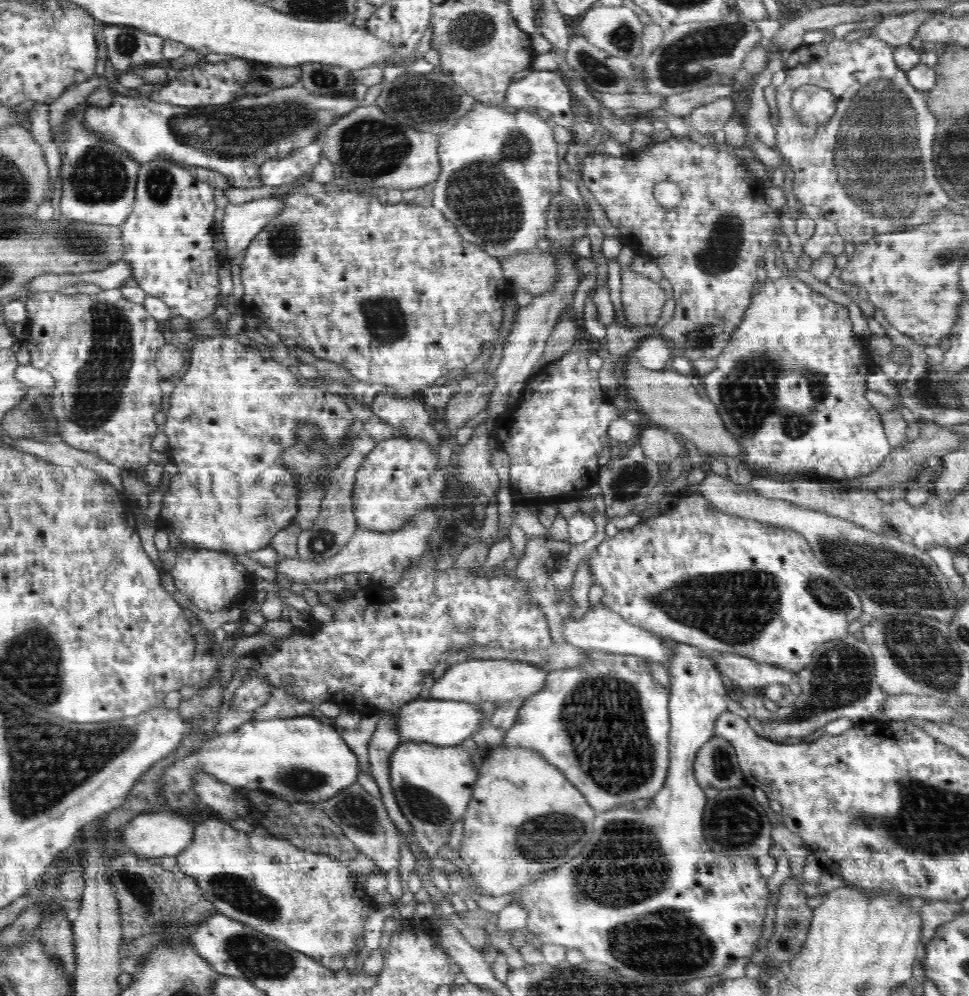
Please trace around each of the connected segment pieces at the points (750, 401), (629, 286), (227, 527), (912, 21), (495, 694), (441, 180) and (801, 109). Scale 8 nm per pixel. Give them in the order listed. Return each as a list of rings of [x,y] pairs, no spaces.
[[[791,274],[782,276],[771,281],[766,278],[766,282],[760,287],[756,282],[752,290],[752,298],[748,304],[746,312],[740,325],[732,332],[730,340],[717,356],[717,367],[711,372],[702,376],[702,382],[708,393],[708,398],[716,405],[718,414],[732,436],[739,440],[743,446],[743,453],[740,456],[752,470],[764,472],[764,474],[806,474],[815,472],[820,477],[829,476],[836,480],[853,479],[872,474],[882,464],[884,458],[892,452],[893,448],[888,443],[886,432],[882,426],[881,413],[874,409],[872,404],[866,400],[865,394],[866,376],[870,376],[874,370],[879,368],[874,361],[874,355],[869,351],[865,339],[856,336],[853,332],[853,324],[848,317],[847,307],[842,307],[838,303],[830,301],[826,296],[816,293],[814,289],[808,287]]]
[[[627,270],[621,276],[621,303],[628,326],[653,326],[664,308],[666,292],[646,276]]]
[[[197,336],[193,344],[192,356],[189,368],[185,375],[180,378],[170,396],[170,408],[166,413],[166,421],[162,425],[161,430],[168,436],[168,446],[166,454],[171,462],[178,466],[178,471],[171,476],[169,486],[166,487],[163,494],[163,504],[159,513],[159,518],[166,522],[166,526],[172,531],[172,534],[178,538],[178,541],[184,546],[191,549],[205,549],[212,551],[222,551],[232,555],[248,555],[248,552],[254,552],[266,546],[272,545],[275,535],[284,530],[286,526],[290,526],[294,522],[294,518],[298,508],[298,489],[296,480],[290,471],[281,463],[280,455],[286,446],[292,446],[297,441],[294,429],[299,422],[314,423],[320,427],[320,437],[326,443],[324,449],[328,452],[324,454],[326,457],[326,466],[322,470],[312,472],[316,487],[328,485],[331,480],[331,472],[336,465],[350,452],[351,444],[346,446],[345,434],[350,425],[354,422],[355,415],[348,409],[344,402],[344,396],[329,391],[321,391],[315,387],[315,380],[310,379],[307,384],[302,384],[298,378],[288,369],[288,366],[267,358],[263,350],[256,345],[244,345],[234,338],[226,338],[224,336],[202,337]]]
[[[915,10],[899,15],[888,15],[882,19],[881,23],[870,28],[872,37],[886,42],[893,50],[898,46],[909,45],[914,40],[920,24],[930,20],[934,14],[936,11]]]
[[[471,659],[456,665],[440,662],[433,672],[434,685],[428,695],[422,692],[420,699],[454,700],[460,702],[493,702],[502,706],[504,702],[523,700],[534,696],[544,688],[548,671],[541,670],[531,663],[517,662],[508,659]]]
[[[475,103],[474,109],[468,112],[452,129],[444,132],[440,136],[438,145],[439,163],[441,166],[440,174],[433,183],[433,199],[432,206],[436,207],[442,214],[455,224],[458,234],[466,242],[472,242],[479,246],[486,254],[490,254],[496,260],[504,260],[508,256],[514,256],[518,252],[528,252],[533,250],[538,244],[538,240],[545,235],[546,226],[546,210],[551,200],[556,194],[560,194],[560,180],[558,174],[560,170],[560,162],[558,161],[558,145],[554,141],[553,126],[548,122],[547,117],[542,120],[535,111],[526,110],[508,110],[501,104],[480,104]]]
[[[815,85],[800,86],[793,95],[793,113],[805,126],[824,126],[836,113],[836,98]]]

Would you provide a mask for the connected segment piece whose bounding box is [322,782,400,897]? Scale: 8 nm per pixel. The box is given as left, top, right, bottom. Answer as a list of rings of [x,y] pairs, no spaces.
[[[354,782],[336,796],[326,800],[322,806],[324,806],[324,812],[342,828],[346,838],[352,840],[368,858],[376,863],[376,866],[379,866],[377,873],[366,878],[368,882],[364,880],[366,892],[371,897],[384,892],[388,884],[386,879],[388,872],[400,866],[400,840],[397,828],[389,817],[381,798],[371,796],[358,782]]]

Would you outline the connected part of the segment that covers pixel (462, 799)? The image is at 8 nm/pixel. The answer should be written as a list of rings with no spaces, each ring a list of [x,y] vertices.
[[[402,742],[390,756],[390,783],[404,817],[412,825],[412,841],[426,852],[430,858],[437,859],[437,852],[448,844],[452,826],[465,818],[464,812],[472,798],[473,786],[478,778],[478,768],[470,753],[461,744],[436,746],[427,742]]]

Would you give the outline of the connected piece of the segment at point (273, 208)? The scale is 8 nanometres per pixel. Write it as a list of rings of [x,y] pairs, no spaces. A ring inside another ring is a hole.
[[[280,197],[258,198],[239,205],[227,205],[221,222],[221,234],[226,241],[226,261],[247,249],[260,230],[284,210],[282,206],[284,201]]]

